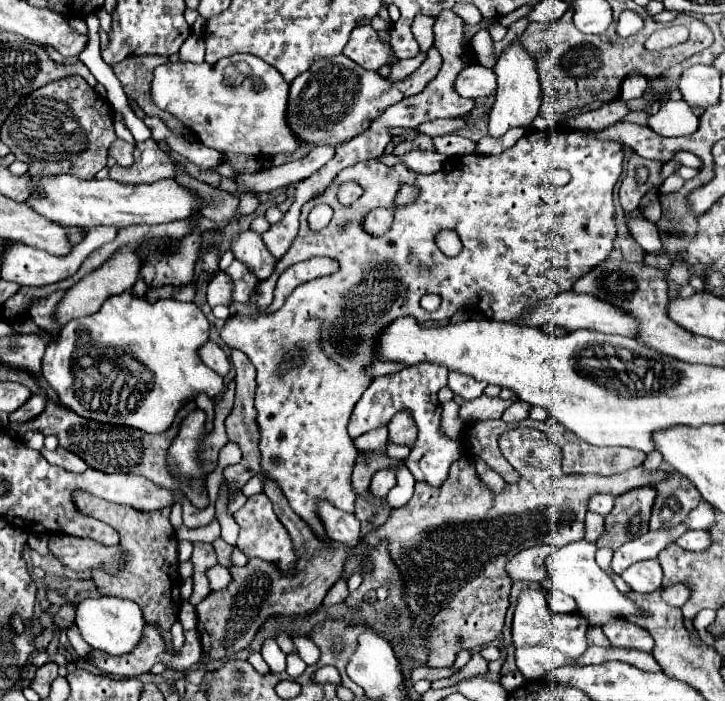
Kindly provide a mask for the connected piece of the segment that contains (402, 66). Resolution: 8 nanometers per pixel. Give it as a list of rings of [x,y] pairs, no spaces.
[[[421,52],[421,54],[417,54],[417,56],[411,58],[411,60],[399,60],[399,64],[395,64],[395,66],[391,68],[391,76],[389,76],[389,80],[401,80],[401,78],[407,78],[415,68],[419,68],[419,64],[423,64],[425,56],[427,56],[427,52]]]

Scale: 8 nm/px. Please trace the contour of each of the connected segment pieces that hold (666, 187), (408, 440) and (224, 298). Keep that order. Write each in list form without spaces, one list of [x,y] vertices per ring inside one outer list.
[[[671,174],[665,182],[663,182],[663,186],[661,186],[661,194],[665,194],[665,192],[677,192],[681,186],[683,186],[683,178],[681,176],[677,176],[677,174]]]
[[[397,412],[387,424],[387,428],[389,428],[389,440],[395,444],[413,446],[417,440],[417,428],[411,412]]]
[[[225,272],[217,274],[217,278],[207,288],[209,306],[217,306],[217,304],[229,306],[231,304],[231,290],[233,290],[233,284],[231,284],[229,276]]]

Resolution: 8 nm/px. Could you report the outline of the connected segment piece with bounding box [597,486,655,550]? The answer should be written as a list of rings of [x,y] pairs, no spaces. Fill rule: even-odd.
[[[635,488],[615,498],[613,510],[605,516],[605,530],[597,540],[597,546],[609,546],[617,550],[627,540],[643,536],[649,530],[651,506],[655,502],[655,490]]]

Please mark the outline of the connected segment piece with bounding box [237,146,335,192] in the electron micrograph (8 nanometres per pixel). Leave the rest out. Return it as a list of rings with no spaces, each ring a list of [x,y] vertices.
[[[319,146],[313,148],[305,158],[297,160],[297,162],[289,162],[277,168],[269,168],[269,170],[261,170],[261,172],[253,172],[253,174],[243,174],[237,178],[239,184],[245,184],[249,188],[255,188],[257,192],[273,192],[277,188],[285,188],[289,184],[295,184],[307,176],[311,176],[313,172],[317,172],[321,166],[325,166],[331,156],[335,154],[335,148],[327,148],[327,146]]]

